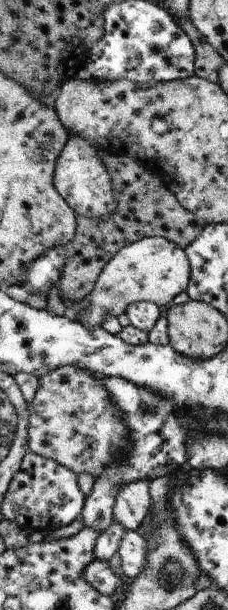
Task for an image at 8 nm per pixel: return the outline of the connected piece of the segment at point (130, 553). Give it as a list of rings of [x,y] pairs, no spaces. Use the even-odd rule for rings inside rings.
[[[129,530],[116,551],[121,557],[124,578],[137,577],[147,563],[147,541],[136,530]]]

